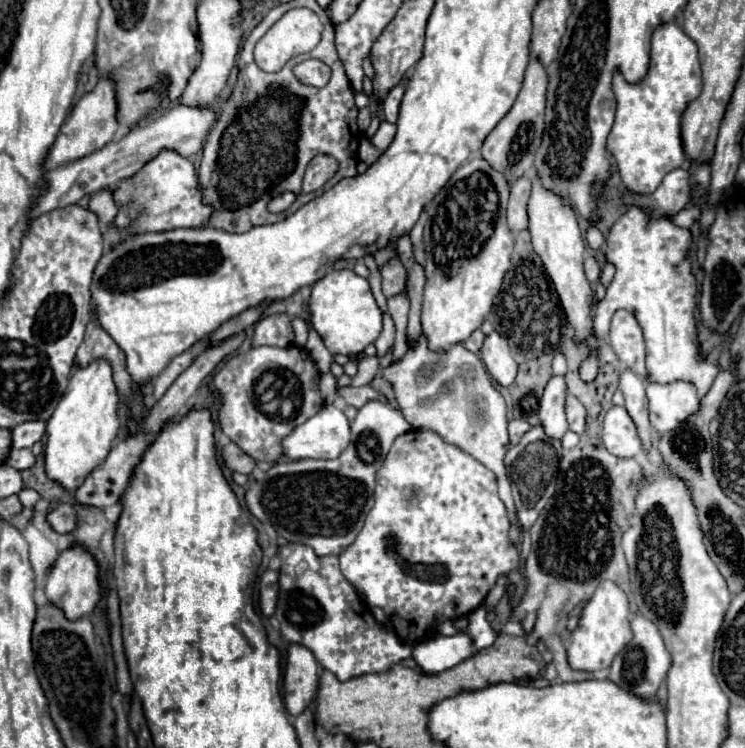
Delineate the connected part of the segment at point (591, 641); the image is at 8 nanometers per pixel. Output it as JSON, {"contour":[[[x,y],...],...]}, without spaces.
{"contour":[[[601,581],[591,599],[583,605],[581,619],[577,629],[571,633],[571,641],[567,645],[567,659],[573,669],[581,671],[597,671],[609,669],[615,655],[633,639],[629,627],[629,601],[623,589],[613,581]]]}

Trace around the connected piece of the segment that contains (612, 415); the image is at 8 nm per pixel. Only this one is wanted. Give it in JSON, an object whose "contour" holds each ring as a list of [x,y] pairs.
{"contour":[[[611,407],[603,423],[603,443],[609,453],[617,457],[641,455],[641,439],[637,439],[637,427],[629,419],[625,407]]]}

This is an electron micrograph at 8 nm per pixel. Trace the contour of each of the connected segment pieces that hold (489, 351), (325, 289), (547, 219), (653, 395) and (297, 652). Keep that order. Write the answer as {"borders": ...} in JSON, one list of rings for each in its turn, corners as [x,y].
{"borders":[[[[493,331],[483,347],[481,347],[481,359],[489,371],[489,375],[501,385],[501,387],[509,387],[513,385],[515,377],[517,377],[517,363],[511,355],[509,343],[505,337],[501,337],[497,331]]],[[[351,269],[331,271],[323,279],[313,285],[313,293],[309,299],[311,307],[311,323],[321,335],[325,347],[337,355],[361,353],[367,345],[371,345],[381,333],[381,309],[375,303],[369,281],[353,273]]],[[[537,175],[533,177],[533,189],[531,189],[531,197],[527,203],[527,215],[529,215],[529,233],[531,233],[533,249],[541,257],[545,271],[557,289],[563,311],[565,311],[569,323],[575,327],[575,337],[579,341],[583,341],[593,335],[591,333],[593,291],[583,273],[585,241],[581,237],[577,217],[575,217],[569,201],[565,197],[557,195],[553,189],[547,189],[541,183],[541,177],[537,177]]],[[[685,381],[673,383],[649,383],[649,421],[659,431],[677,429],[687,417],[695,415],[701,407],[701,399],[697,395],[697,387]]],[[[305,645],[287,647],[287,663],[283,675],[285,705],[291,715],[303,713],[303,709],[315,699],[319,685],[319,665],[315,655]]]]}

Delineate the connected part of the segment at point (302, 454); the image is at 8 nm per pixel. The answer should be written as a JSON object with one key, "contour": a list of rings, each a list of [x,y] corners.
{"contour":[[[325,405],[315,417],[293,427],[293,431],[281,439],[283,455],[289,459],[335,459],[349,445],[349,427],[349,419],[339,407]]]}

